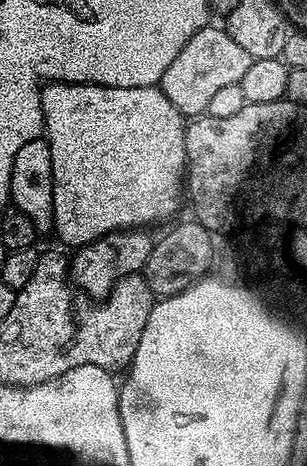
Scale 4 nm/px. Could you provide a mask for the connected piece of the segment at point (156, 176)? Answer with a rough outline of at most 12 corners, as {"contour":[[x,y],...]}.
{"contour":[[48,82],[62,243],[166,219],[186,117],[160,87]]}

